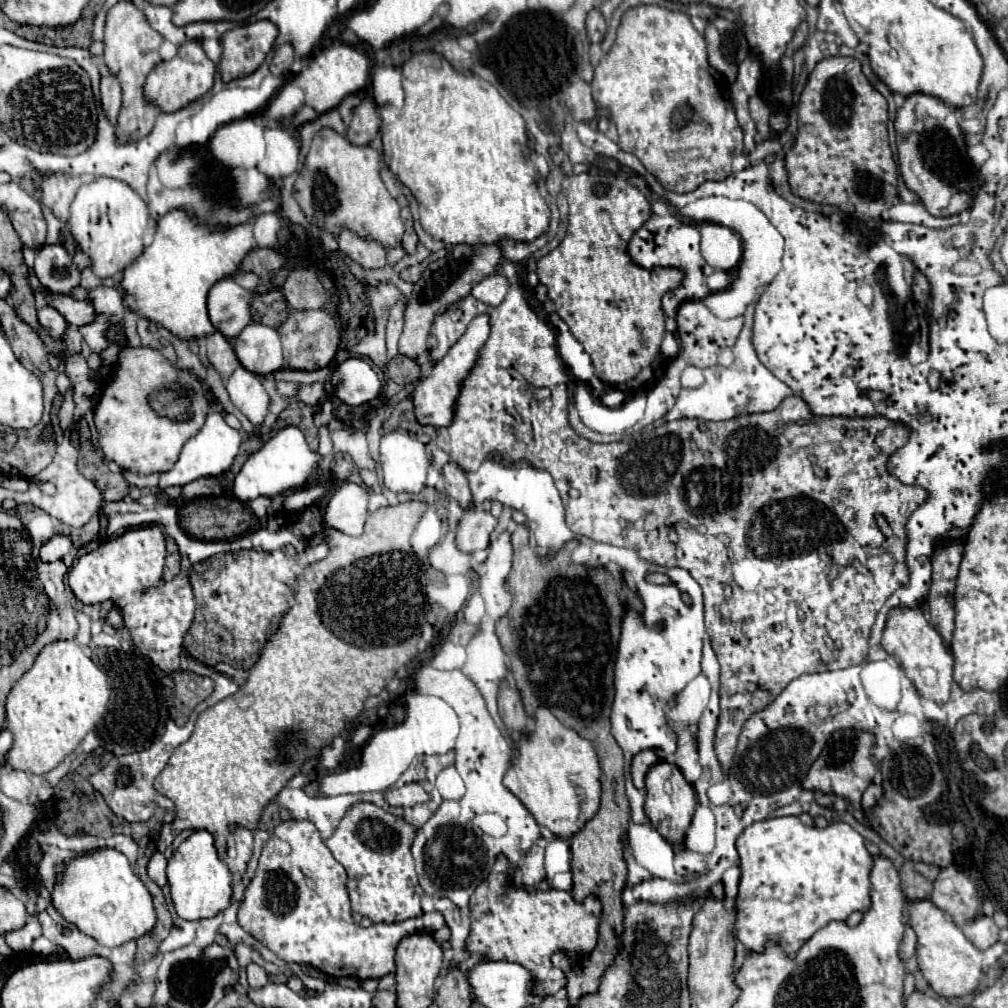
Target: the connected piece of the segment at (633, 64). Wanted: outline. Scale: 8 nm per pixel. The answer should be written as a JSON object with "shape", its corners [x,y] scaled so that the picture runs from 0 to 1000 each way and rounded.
{"shape":[[[635,5],[621,11],[609,47],[593,63],[585,84],[589,100],[607,112],[615,134],[615,146],[629,152],[659,188],[685,191],[698,180],[718,180],[726,174],[726,158],[736,154],[738,132],[722,98],[722,82],[704,66],[700,41],[688,29],[681,13],[669,13],[653,5]]]}

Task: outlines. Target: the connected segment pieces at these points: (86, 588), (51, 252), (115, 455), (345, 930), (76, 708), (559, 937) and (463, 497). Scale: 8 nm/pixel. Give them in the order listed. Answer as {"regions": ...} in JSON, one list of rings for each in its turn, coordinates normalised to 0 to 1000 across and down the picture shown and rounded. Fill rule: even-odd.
{"regions":[[[[155,521],[133,523],[117,533],[101,539],[95,547],[77,555],[69,564],[69,584],[81,598],[101,598],[111,596],[123,612],[133,642],[151,654],[161,666],[179,664],[181,634],[192,616],[194,594],[188,578],[190,559],[183,561],[183,568],[175,574],[163,574],[165,557],[165,537]]],[[[44,243],[38,249],[34,271],[40,281],[54,291],[69,291],[79,283],[79,269],[62,243]]],[[[121,344],[115,366],[111,374],[101,378],[101,394],[93,406],[93,420],[97,428],[97,439],[105,455],[113,457],[117,463],[127,465],[137,471],[163,469],[175,459],[183,439],[192,434],[206,412],[204,386],[190,368],[177,368],[157,346],[151,344]],[[183,380],[192,388],[190,398],[190,416],[185,420],[173,420],[165,414],[157,414],[147,402],[147,394],[157,386],[171,386],[171,382]]],[[[290,813],[278,816],[272,828],[288,838],[288,846],[274,846],[270,832],[262,838],[254,868],[238,896],[236,916],[280,953],[310,957],[333,971],[377,971],[391,965],[391,945],[399,930],[413,924],[433,924],[442,918],[435,904],[397,916],[373,916],[365,922],[353,918],[347,906],[343,864],[329,850],[315,822],[308,814]]],[[[56,636],[46,640],[36,652],[32,664],[22,670],[22,674],[12,682],[8,689],[6,717],[8,717],[8,725],[14,729],[14,737],[6,747],[6,757],[12,763],[46,769],[83,735],[87,725],[95,721],[97,713],[101,713],[105,705],[107,691],[109,691],[109,684],[107,684],[105,670],[91,658],[87,650],[83,650],[81,642],[75,636]]],[[[494,850],[482,876],[476,876],[468,888],[468,924],[462,932],[462,943],[474,945],[486,953],[506,953],[528,961],[536,969],[536,985],[552,985],[562,979],[563,971],[560,963],[548,957],[548,947],[560,943],[567,953],[573,953],[577,945],[587,945],[593,936],[593,918],[597,910],[597,896],[585,888],[583,894],[571,896],[565,886],[524,886],[510,882],[504,872],[504,854]]],[[[444,459],[438,465],[438,473],[442,479],[442,491],[452,495],[458,505],[462,505],[462,507],[468,505],[470,497],[468,497],[468,489],[464,483],[464,477],[462,477],[462,469],[452,459]]]]}

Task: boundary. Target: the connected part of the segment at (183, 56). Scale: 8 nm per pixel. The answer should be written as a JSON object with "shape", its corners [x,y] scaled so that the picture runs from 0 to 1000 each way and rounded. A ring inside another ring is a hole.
{"shape":[[[185,41],[183,45],[179,45],[177,55],[171,61],[161,61],[147,72],[143,94],[147,96],[147,100],[155,102],[161,110],[171,112],[190,102],[192,98],[200,96],[204,90],[208,90],[208,86],[212,84],[212,72],[214,72],[214,66],[204,57],[200,45],[196,41]]]}

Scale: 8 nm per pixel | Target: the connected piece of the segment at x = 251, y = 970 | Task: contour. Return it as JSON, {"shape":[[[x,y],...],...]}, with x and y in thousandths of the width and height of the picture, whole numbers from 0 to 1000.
{"shape":[[[246,957],[246,975],[250,981],[260,981],[266,975],[266,967],[258,957]]]}

